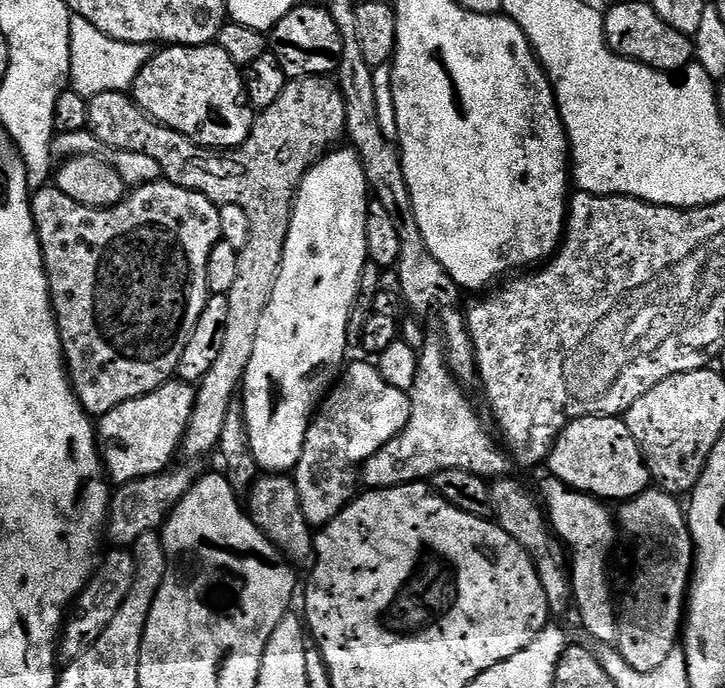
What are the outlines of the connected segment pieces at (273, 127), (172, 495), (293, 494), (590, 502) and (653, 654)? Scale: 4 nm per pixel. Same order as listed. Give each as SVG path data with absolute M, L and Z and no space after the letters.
M308 76L305 80L289 79L285 83L278 102L274 102L274 106L263 109L253 119L250 134L240 147L231 150L209 150L195 144L190 138L178 134L178 130L151 120L137 106L128 92L107 92L88 100L87 131L91 132L92 137L105 149L150 154L150 158L158 162L163 179L182 186L186 190L194 190L210 198L217 206L221 204L242 206L250 222L250 238L239 252L238 275L234 278L234 286L230 286L226 294L230 302L230 314L226 317L226 339L222 342L222 351L218 354L214 366L206 373L206 378L200 380L196 388L194 410L184 435L183 455L188 455L189 457L185 457L189 461L196 462L199 456L206 456L210 452L215 453L219 449L226 414L230 412L230 406L241 391L244 371L246 366L250 366L250 354L254 354L254 338L258 338L258 326L262 323L262 314L266 314L270 294L274 294L274 282L278 282L286 238L292 221L292 206L296 202L296 191L300 188L304 175L345 139L346 102L339 87L331 79L322 76Z
M184 462L181 468L176 467L169 467L157 476L147 476L129 484L121 484L111 493L106 536L116 543L113 545L132 546L138 538L142 538L142 534L163 529L164 521L176 509L176 503L192 489L198 479L198 472L192 469L195 467L191 463Z
M264 474L256 479L246 497L246 511L252 521L264 531L268 541L275 544L293 565L307 565L313 559L314 529L302 514L302 502L291 475Z
M547 479L541 482L538 494L546 509L552 531L560 537L565 549L570 553L570 575L575 607L580 607L580 620L585 624L586 632L597 636L598 639L608 640L610 625L614 620L614 596L612 600L612 592L608 589L608 547L611 546L612 539L618 536L613 513L611 516L604 509L607 507L597 497L580 492L561 480Z
M652 486L619 505L619 531L636 540L636 556L640 565L632 572L628 593L618 600L614 645L627 665L642 672L661 671L667 665L670 652L682 640L686 601L694 571L694 549L688 517L682 504L680 508L676 500L679 499L673 493Z

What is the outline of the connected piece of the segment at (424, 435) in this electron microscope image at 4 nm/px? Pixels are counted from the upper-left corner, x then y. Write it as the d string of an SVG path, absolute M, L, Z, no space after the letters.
M425 339L418 352L420 365L410 393L412 409L400 435L386 442L378 454L362 465L365 489L397 488L400 484L427 481L442 470L466 470L485 478L500 478L508 468L508 456L492 444L478 413L468 401L469 393L457 384L448 368L448 358L439 339Z

